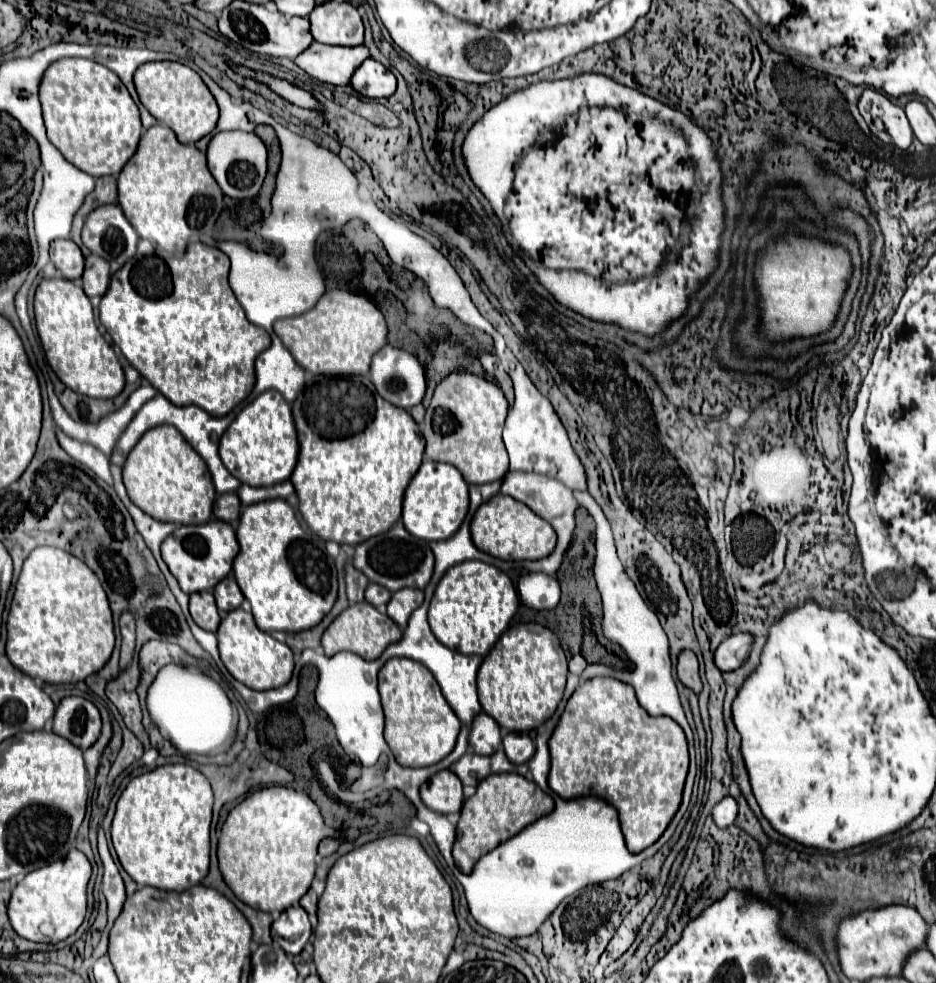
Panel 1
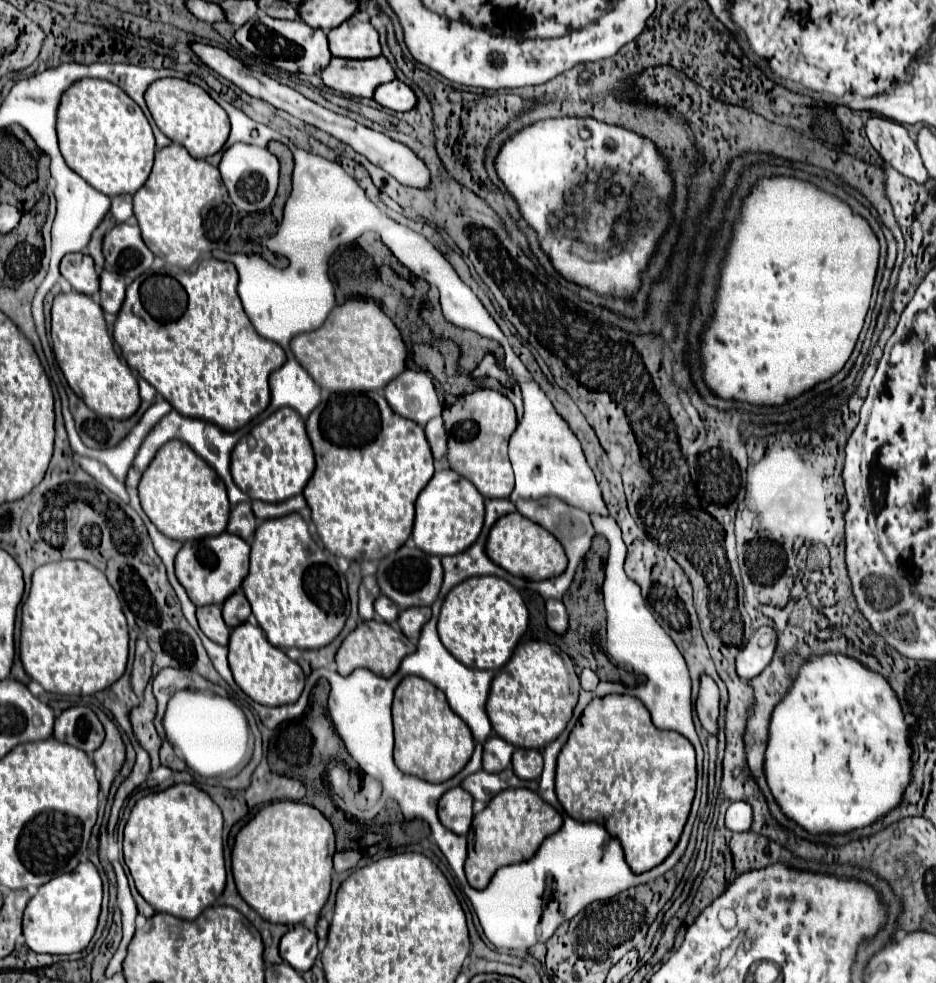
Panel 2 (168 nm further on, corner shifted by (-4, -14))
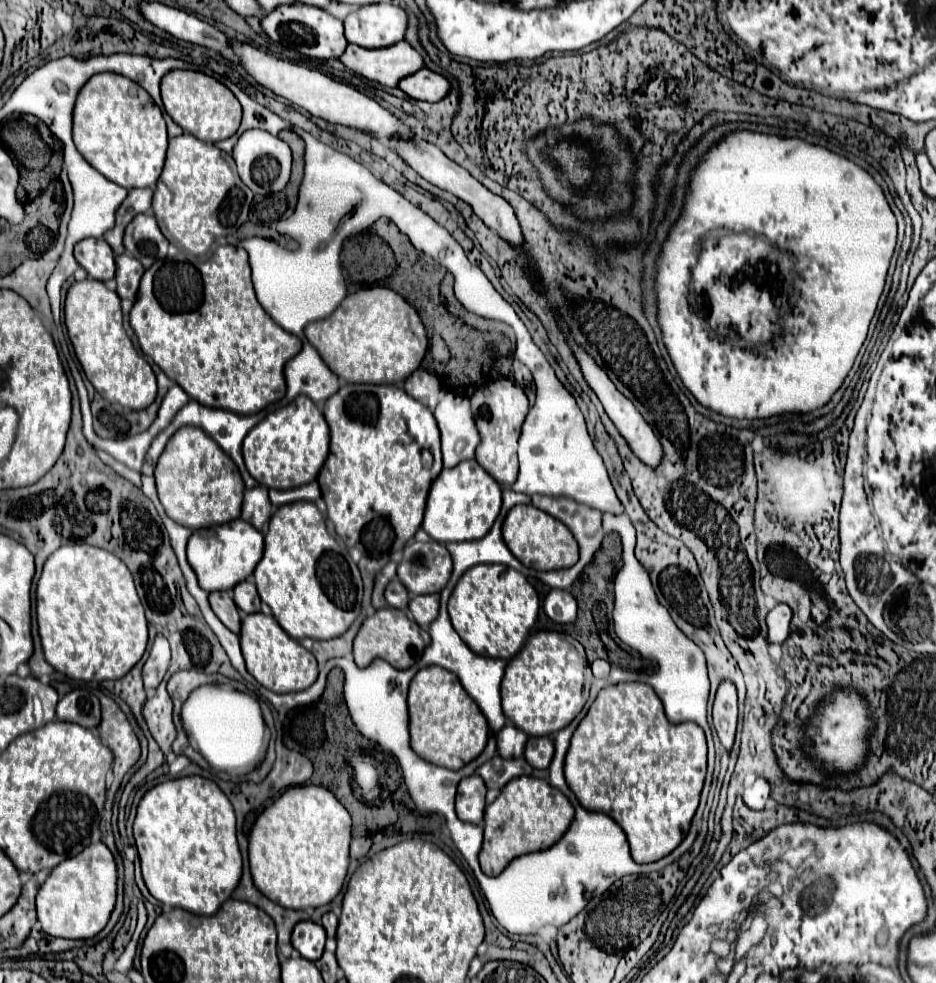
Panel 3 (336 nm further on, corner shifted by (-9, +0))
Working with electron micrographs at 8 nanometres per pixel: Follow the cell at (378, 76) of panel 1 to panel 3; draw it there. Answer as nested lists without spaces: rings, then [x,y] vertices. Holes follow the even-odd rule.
[[[423,68],[423,70],[403,78],[403,82],[399,82],[399,88],[409,98],[425,100],[425,102],[439,102],[449,94],[451,82],[443,74],[437,74],[429,68]]]

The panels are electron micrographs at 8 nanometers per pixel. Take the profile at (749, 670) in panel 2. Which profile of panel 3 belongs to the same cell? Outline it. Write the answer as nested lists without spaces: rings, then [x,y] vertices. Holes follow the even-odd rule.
[[[777,604],[767,614],[767,628],[769,628],[769,642],[781,644],[789,636],[789,624],[791,624],[791,608],[787,604]]]

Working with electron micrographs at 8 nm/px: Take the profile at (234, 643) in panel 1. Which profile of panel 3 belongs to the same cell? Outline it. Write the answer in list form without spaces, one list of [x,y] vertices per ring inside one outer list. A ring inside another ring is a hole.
[[[263,612],[243,618],[241,650],[249,674],[271,692],[297,692],[309,688],[317,680],[317,660],[297,640],[293,640],[273,616]]]

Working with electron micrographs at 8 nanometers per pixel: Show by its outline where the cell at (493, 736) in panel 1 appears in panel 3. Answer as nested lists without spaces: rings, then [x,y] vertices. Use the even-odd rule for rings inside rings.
[[[507,724],[497,734],[497,752],[501,758],[519,758],[523,756],[527,734],[513,724]]]

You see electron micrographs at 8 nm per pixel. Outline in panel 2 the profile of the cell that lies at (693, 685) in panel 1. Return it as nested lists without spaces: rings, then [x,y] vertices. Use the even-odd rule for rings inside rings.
[[[702,674],[700,676],[700,690],[696,698],[696,714],[700,718],[700,724],[710,732],[716,734],[716,720],[718,720],[718,710],[720,710],[720,696],[718,696],[718,686],[716,682]]]

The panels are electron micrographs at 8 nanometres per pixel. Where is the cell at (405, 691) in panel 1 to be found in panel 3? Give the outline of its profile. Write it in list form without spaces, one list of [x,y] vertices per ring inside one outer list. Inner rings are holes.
[[[441,666],[421,668],[411,680],[407,702],[411,720],[411,746],[423,760],[449,770],[461,770],[487,746],[487,718],[477,702],[463,690],[453,672]]]

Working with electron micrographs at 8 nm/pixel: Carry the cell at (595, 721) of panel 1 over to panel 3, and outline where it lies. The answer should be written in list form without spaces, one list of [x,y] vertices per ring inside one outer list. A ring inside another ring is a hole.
[[[643,682],[605,686],[579,722],[565,758],[565,778],[583,808],[611,816],[627,834],[637,864],[657,862],[687,836],[707,772],[707,744],[699,724],[671,724],[655,690]]]

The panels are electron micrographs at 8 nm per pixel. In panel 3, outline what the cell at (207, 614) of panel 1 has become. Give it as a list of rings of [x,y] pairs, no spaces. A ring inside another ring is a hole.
[[[211,592],[209,594],[209,602],[213,612],[217,614],[217,618],[235,634],[239,634],[241,628],[241,618],[239,618],[239,610],[233,602],[233,598],[227,592]]]

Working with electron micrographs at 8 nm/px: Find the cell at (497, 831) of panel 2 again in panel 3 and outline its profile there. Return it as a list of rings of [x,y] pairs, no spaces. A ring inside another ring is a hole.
[[[531,776],[513,778],[485,810],[485,842],[479,854],[483,872],[487,876],[499,876],[513,858],[551,848],[563,838],[573,816],[575,810],[569,798],[549,782]]]

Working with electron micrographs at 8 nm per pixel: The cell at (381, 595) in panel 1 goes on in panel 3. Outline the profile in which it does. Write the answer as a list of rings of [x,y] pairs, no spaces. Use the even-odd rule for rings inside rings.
[[[393,578],[389,582],[387,590],[385,590],[385,600],[387,600],[389,606],[399,608],[399,610],[405,610],[407,604],[409,604],[409,592],[407,592],[407,588],[397,578]]]

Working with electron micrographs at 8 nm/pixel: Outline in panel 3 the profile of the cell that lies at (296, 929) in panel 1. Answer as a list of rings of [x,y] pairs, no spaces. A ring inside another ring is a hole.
[[[307,920],[307,922],[299,922],[299,926],[295,926],[293,936],[291,936],[293,948],[307,960],[315,962],[321,958],[323,948],[325,948],[325,930],[323,926]]]

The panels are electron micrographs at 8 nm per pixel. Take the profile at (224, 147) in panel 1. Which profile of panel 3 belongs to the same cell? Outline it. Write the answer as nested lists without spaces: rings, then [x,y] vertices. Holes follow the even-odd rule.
[[[245,130],[239,136],[237,146],[233,148],[233,158],[237,162],[237,172],[241,180],[255,192],[255,194],[275,194],[281,192],[291,176],[291,148],[279,140],[277,136],[265,130]]]

